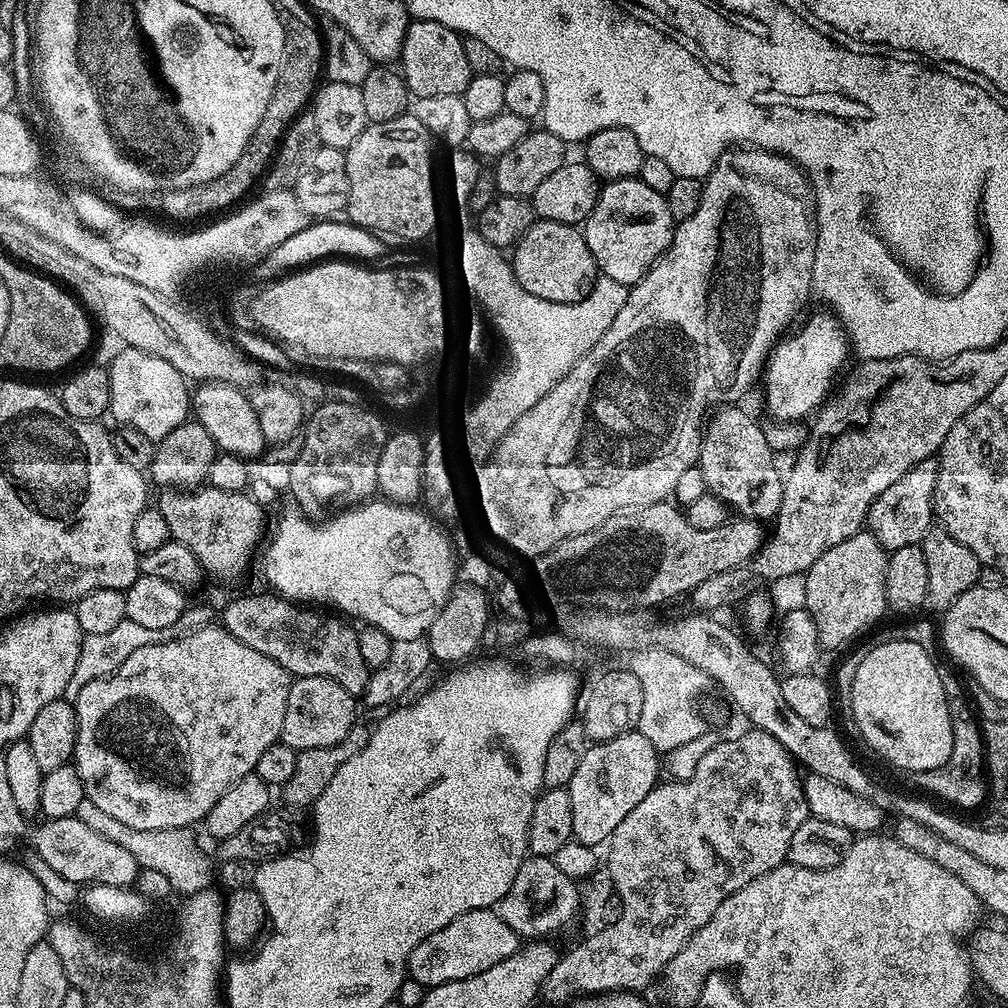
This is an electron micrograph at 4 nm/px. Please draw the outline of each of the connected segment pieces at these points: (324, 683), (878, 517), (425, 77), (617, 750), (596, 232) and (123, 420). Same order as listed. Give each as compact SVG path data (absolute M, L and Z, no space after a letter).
M302 676L293 679L290 698L286 698L286 718L282 718L280 740L297 752L314 750L318 746L334 746L334 742L342 742L353 724L357 723L356 704L357 697L328 678Z
M938 459L923 460L918 462L918 466L902 474L902 478L898 478L898 482L890 486L890 490L882 490L882 494L874 498L868 511L866 528L874 538L878 538L878 542L889 553L902 546L920 544L925 534L933 527L932 499L934 498L934 482L937 478Z
M412 20L409 23L398 57L398 68L409 93L422 98L435 98L437 94L463 96L474 75L470 70L470 62L466 62L464 40L460 33L442 26L442 22L429 20Z
M633 730L626 734L618 734L618 738L610 738L593 743L582 754L582 762L578 762L578 770L574 770L574 778L570 778L567 790L570 794L570 810L574 810L574 826L572 834L578 843L599 846L603 845L618 830L618 822L650 794L650 790L656 787L662 774L662 756L650 739L643 736L640 731Z
M633 178L603 185L601 199L586 221L586 232L597 256L599 271L609 280L631 286L659 263L672 245L676 226L667 195L646 186L644 180Z
M127 346L119 349L121 352L117 354L112 360L112 365L107 365L106 371L108 373L108 412L110 416L113 416L117 420L117 425L127 426L129 429L141 432L146 438L153 442L159 442L162 438L166 438L166 434L170 434L170 430L174 430L179 424L185 423L190 416L190 404L184 401L184 387L186 387L186 381L181 376L178 370L174 370L174 366L170 366L170 362L162 362L162 358L154 358L154 354L146 354L142 350L137 348L130 348Z

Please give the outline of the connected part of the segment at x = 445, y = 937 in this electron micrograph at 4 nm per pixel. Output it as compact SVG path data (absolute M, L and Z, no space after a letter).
M486 908L470 910L466 914L454 918L454 922L442 926L442 930L430 934L422 942L418 942L418 946L414 946L414 950L408 959L407 975L423 984L425 989L437 988L439 984L465 980L474 974L482 974L482 970L490 970L490 966L513 956L516 949L521 947L521 944L521 937L517 936L516 932L502 920L496 910Z

